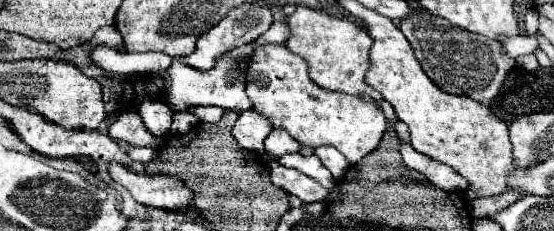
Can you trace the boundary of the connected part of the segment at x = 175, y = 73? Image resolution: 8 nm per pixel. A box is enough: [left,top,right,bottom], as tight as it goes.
[167,18,291,112]

